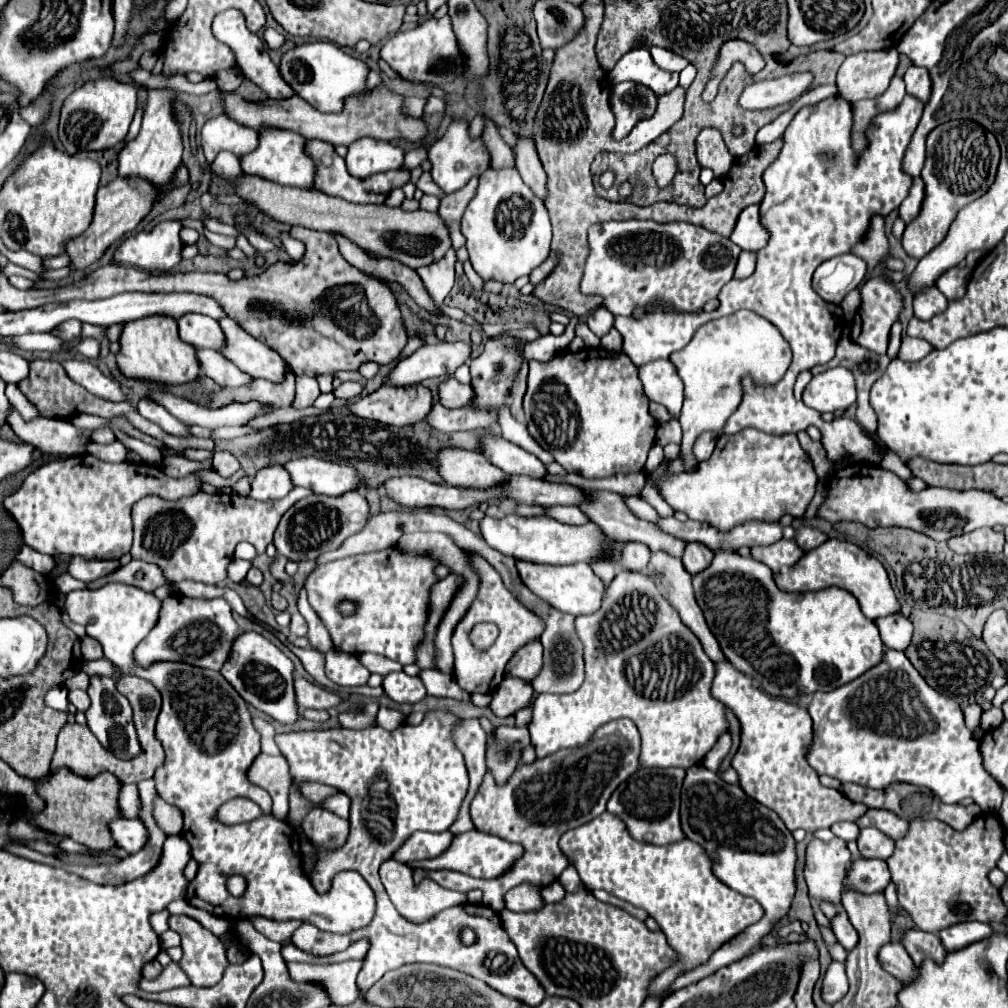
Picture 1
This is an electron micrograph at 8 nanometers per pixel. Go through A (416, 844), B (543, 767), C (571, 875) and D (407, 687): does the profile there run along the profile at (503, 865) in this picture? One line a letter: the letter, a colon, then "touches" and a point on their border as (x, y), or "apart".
A: touches (438, 855)
B: touches (479, 877)
C: apart
D: apart

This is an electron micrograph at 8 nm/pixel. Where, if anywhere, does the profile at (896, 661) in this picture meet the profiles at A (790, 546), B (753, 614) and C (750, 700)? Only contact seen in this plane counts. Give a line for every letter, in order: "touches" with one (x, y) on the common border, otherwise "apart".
A: apart
B: touches (852, 679)
C: touches (812, 742)

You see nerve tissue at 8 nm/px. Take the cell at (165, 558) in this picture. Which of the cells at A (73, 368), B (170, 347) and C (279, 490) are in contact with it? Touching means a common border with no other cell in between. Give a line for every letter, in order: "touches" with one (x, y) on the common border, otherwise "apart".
A: apart
B: apart
C: touches (270, 500)

